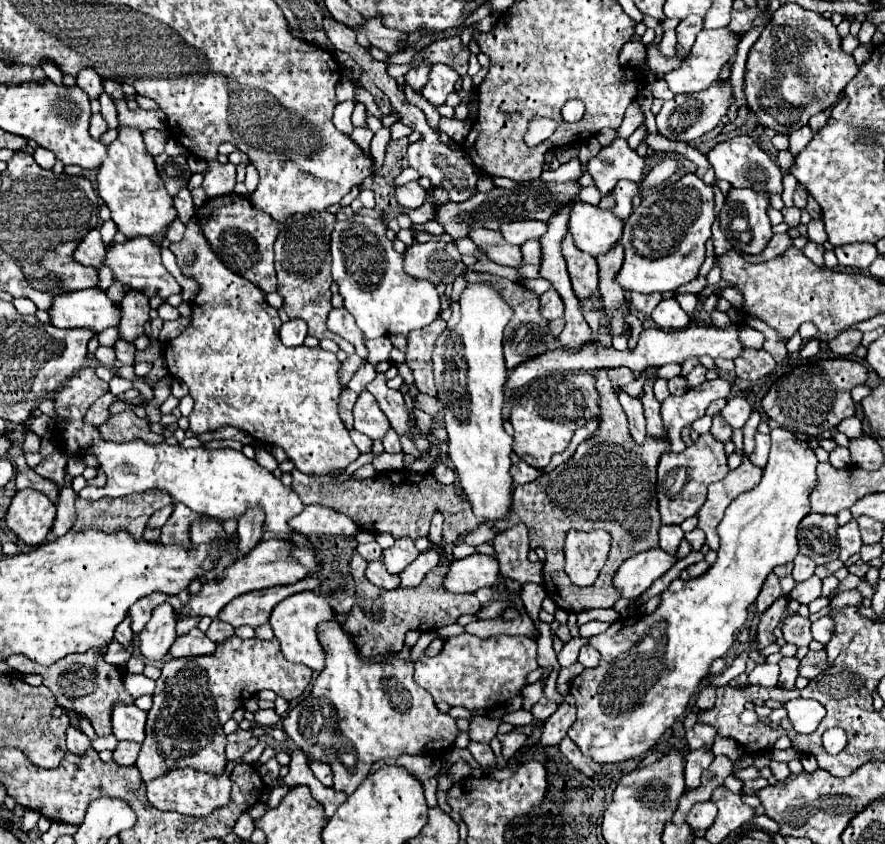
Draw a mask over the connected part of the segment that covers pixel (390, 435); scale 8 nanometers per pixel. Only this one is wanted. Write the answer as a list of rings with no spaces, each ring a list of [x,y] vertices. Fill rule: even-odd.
[[[389,430],[383,438],[383,446],[385,446],[385,452],[401,452],[401,442],[399,442],[399,434],[395,430]]]

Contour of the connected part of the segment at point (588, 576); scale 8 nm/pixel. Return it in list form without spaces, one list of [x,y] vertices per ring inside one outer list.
[[[571,530],[565,540],[565,572],[577,586],[589,586],[603,568],[611,536],[605,530]]]

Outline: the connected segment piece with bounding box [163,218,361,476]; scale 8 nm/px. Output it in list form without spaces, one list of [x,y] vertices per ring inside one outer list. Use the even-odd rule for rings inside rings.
[[[191,218],[191,222],[187,224],[183,240],[171,244],[169,248],[177,256],[181,272],[193,276],[201,286],[197,298],[193,300],[191,324],[187,326],[187,330],[183,330],[181,336],[169,340],[163,348],[163,358],[167,362],[169,374],[185,382],[189,386],[191,398],[195,400],[195,408],[189,414],[189,430],[201,434],[223,426],[235,426],[251,434],[259,442],[281,446],[287,458],[295,462],[295,468],[309,476],[325,476],[355,462],[361,452],[357,452],[357,446],[349,438],[349,430],[345,428],[337,412],[337,398],[343,390],[337,380],[337,370],[341,368],[337,356],[321,350],[319,346],[283,346],[279,340],[282,321],[277,316],[277,310],[267,306],[265,294],[259,292],[255,284],[247,282],[219,262],[195,218]],[[191,254],[195,254],[197,260],[195,264],[185,266]]]

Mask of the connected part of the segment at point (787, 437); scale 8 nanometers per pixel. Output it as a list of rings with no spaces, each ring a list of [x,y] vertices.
[[[785,428],[771,430],[771,456],[763,468],[761,482],[733,500],[725,510],[725,518],[717,526],[721,548],[715,564],[711,564],[709,570],[695,580],[681,582],[681,578],[675,578],[669,588],[661,592],[659,610],[653,614],[637,614],[625,620],[615,620],[607,632],[589,640],[589,644],[599,650],[601,662],[597,668],[583,670],[569,688],[569,694],[575,696],[577,720],[567,735],[577,746],[581,746],[583,756],[597,764],[641,758],[685,712],[689,698],[699,690],[701,680],[709,676],[711,664],[717,658],[723,658],[735,642],[735,634],[745,624],[749,606],[757,600],[765,576],[769,576],[775,566],[787,564],[797,556],[797,526],[801,518],[811,512],[809,492],[815,488],[815,468],[815,452],[803,440]]]

